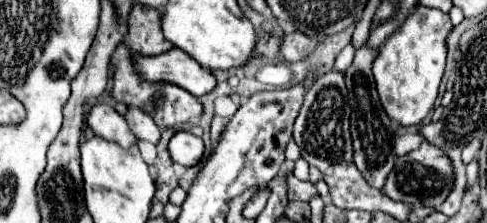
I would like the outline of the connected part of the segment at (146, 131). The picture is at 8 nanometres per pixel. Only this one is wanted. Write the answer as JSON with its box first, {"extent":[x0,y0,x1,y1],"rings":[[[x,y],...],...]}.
{"extent":[123,107,161,143],"rings":[[[127,107],[123,117],[125,117],[127,125],[131,127],[131,131],[137,139],[143,139],[143,141],[149,141],[149,143],[159,141],[161,129],[155,125],[155,121],[145,111],[139,111],[137,107]]]}

